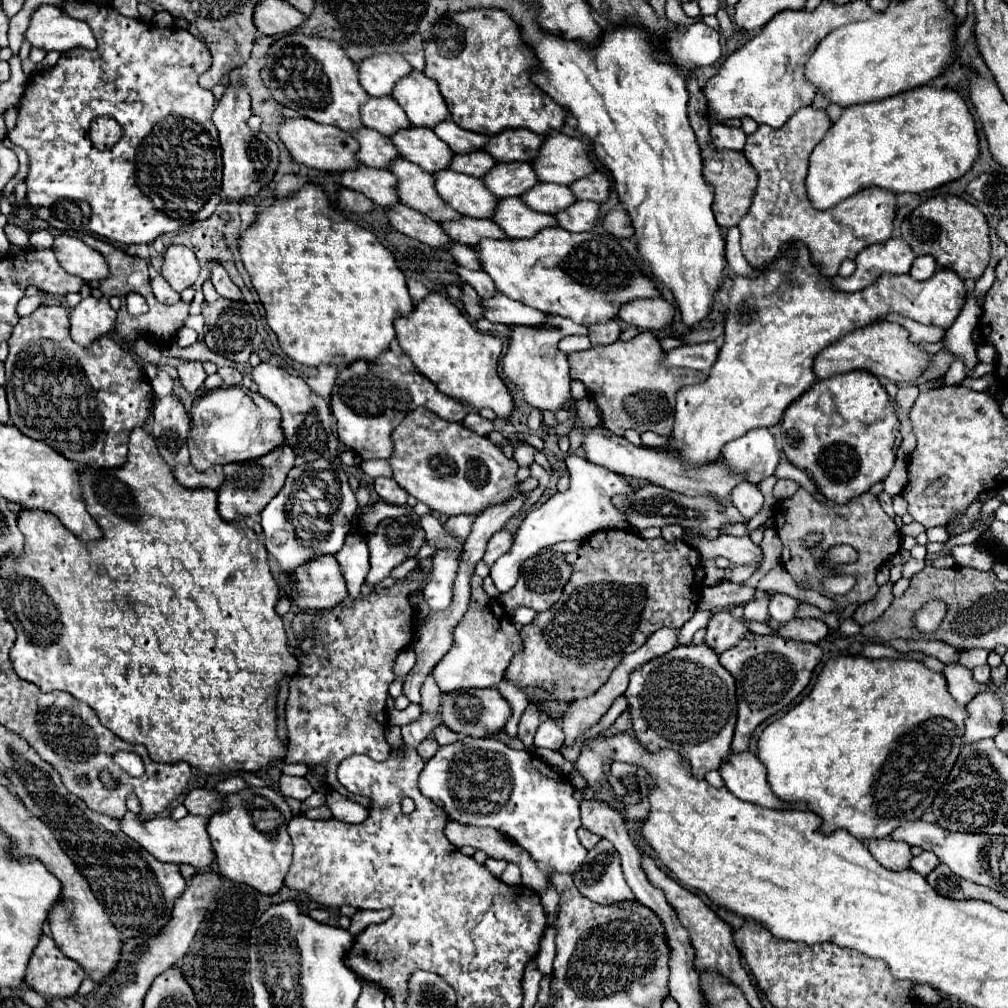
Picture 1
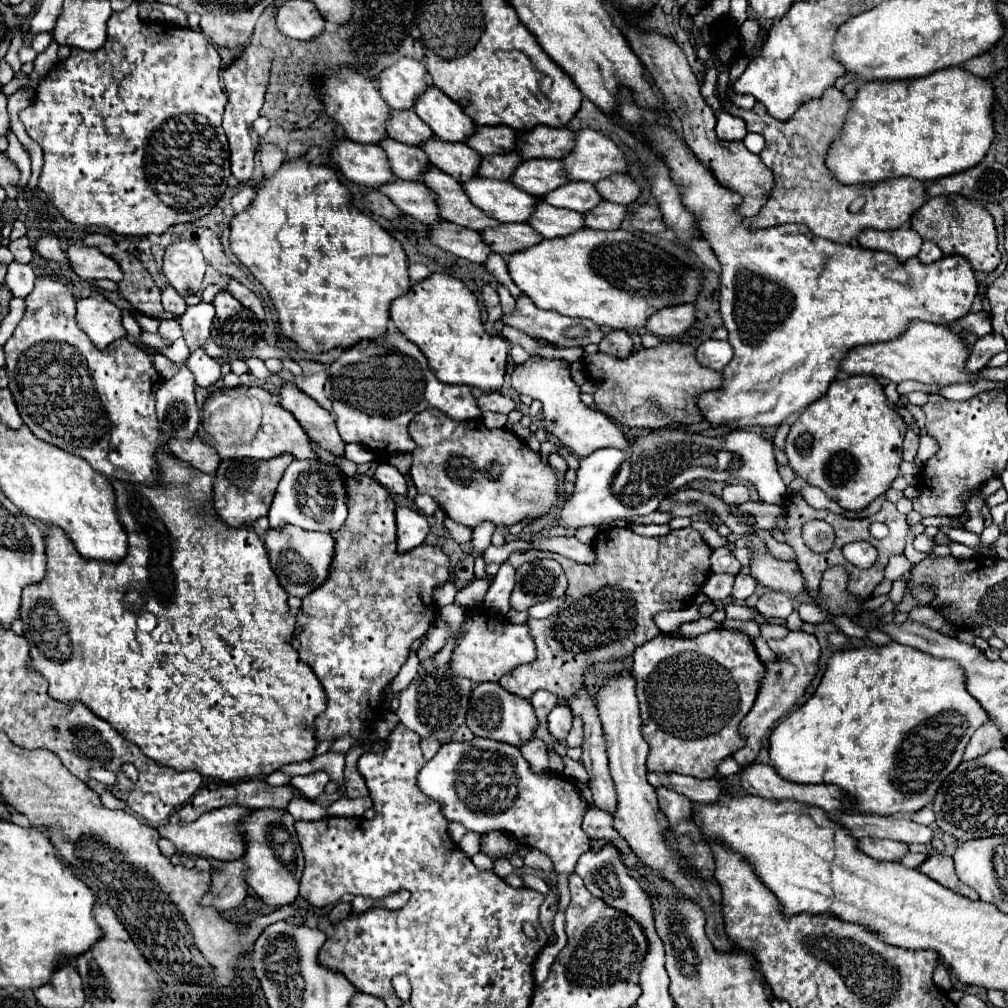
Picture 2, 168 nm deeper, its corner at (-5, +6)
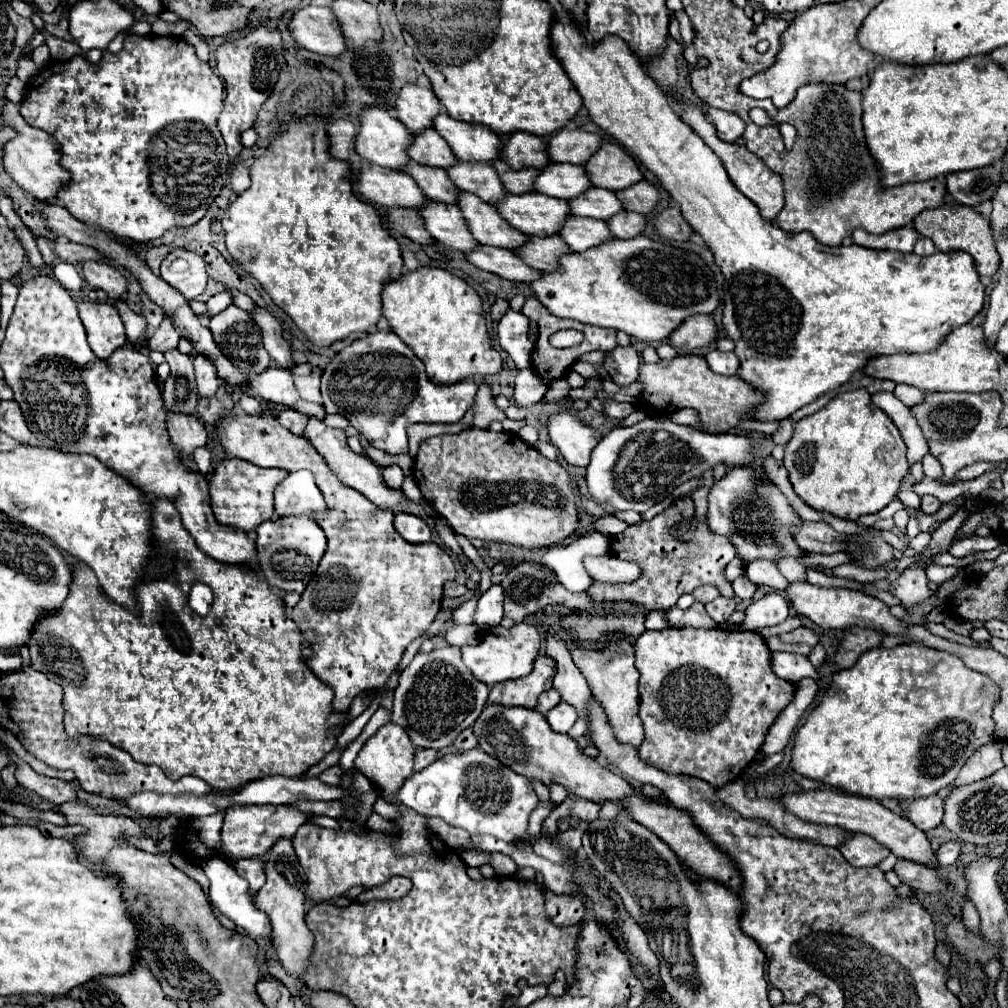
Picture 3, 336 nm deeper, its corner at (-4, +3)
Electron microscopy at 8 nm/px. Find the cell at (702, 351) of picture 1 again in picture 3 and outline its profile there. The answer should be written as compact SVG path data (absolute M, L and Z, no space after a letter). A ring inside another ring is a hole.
M713 350L713 352L709 352L705 358L707 358L709 368L711 368L713 372L717 372L717 374L733 376L733 374L737 374L737 370L739 370L739 360L737 360L737 356L735 356L733 352Z

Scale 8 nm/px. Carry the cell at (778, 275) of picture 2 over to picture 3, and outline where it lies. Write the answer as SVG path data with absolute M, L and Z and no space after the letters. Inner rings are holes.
M557 18L551 28L551 40L553 52L581 94L591 120L615 136L617 142L659 178L671 198L679 202L683 218L711 248L715 264L725 276L727 292L733 298L733 304L725 304L723 326L727 338L735 342L735 354L741 360L737 376L763 390L767 398L765 404L753 412L757 420L767 422L791 416L795 410L815 402L821 394L843 386L875 356L931 352L949 332L971 322L983 308L985 286L967 252L935 252L923 258L891 250L869 250L855 244L829 248L819 244L809 232L789 234L765 222L757 206L733 186L715 152L707 148L689 124L679 120L669 98L643 70L623 40L607 36L597 44L587 44L577 24L563 22L561 18Z

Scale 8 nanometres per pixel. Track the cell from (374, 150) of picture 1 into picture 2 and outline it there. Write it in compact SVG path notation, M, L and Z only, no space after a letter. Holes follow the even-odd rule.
M384 137L378 145L384 149L390 169L398 179L420 179L420 171L428 165L428 157L420 147L400 143L390 137Z

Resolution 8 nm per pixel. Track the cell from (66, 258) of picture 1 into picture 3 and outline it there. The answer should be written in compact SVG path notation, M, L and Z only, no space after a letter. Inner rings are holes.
M93 260L85 262L83 276L93 288L105 290L111 300L119 300L127 290L125 276L113 264L107 264L107 262L93 262Z

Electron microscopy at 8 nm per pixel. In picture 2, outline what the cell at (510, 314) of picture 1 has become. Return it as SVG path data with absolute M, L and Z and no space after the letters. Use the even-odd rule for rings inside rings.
M520 295L516 299L514 313L510 313L510 317L504 315L502 323L528 333L530 337L548 339L550 343L554 343L558 347L584 347L588 343L598 343L602 339L602 331L598 325L594 325L594 321L572 319L572 317L564 317L554 311L538 309L526 295ZM572 325L582 325L588 331L588 335L578 337L578 339L568 337L566 331Z

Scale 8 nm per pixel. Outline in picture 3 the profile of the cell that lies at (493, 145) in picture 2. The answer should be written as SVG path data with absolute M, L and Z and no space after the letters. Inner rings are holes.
M515 132L507 136L503 146L503 160L511 168L545 168L545 164L551 164L547 154L547 140L539 138L529 132Z

